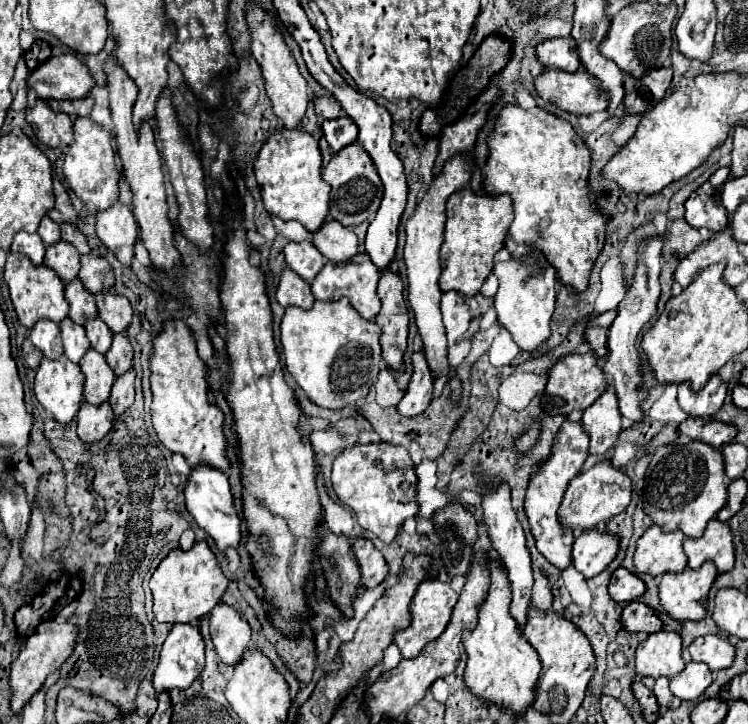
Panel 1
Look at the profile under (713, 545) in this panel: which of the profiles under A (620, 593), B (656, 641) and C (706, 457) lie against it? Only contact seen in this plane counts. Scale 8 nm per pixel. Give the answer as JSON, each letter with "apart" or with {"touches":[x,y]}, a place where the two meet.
{"A":"apart","B":"apart","C":{"touches":[703,532]}}

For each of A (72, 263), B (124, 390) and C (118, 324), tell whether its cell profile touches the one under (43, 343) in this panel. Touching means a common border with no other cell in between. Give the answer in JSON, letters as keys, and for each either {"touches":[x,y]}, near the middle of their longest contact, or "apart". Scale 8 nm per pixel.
{"A":"apart","B":"apart","C":"apart"}

